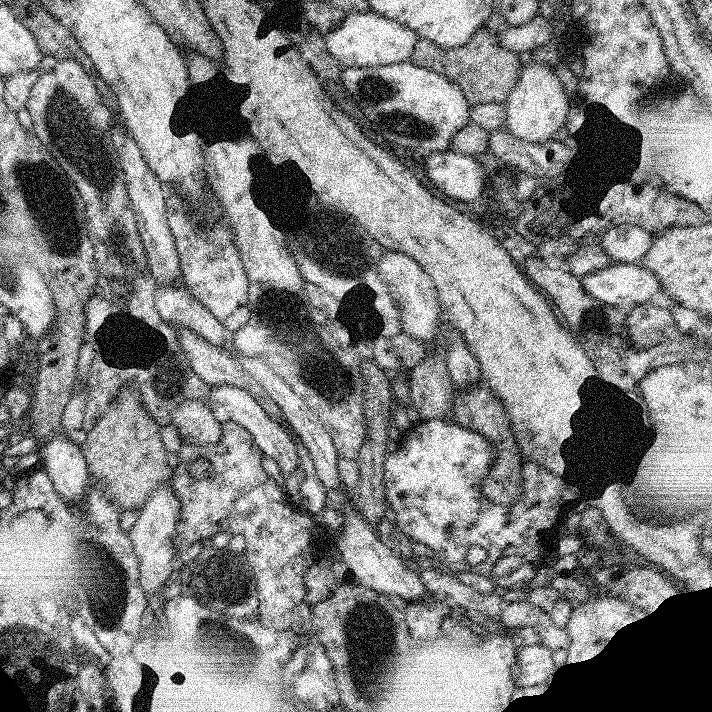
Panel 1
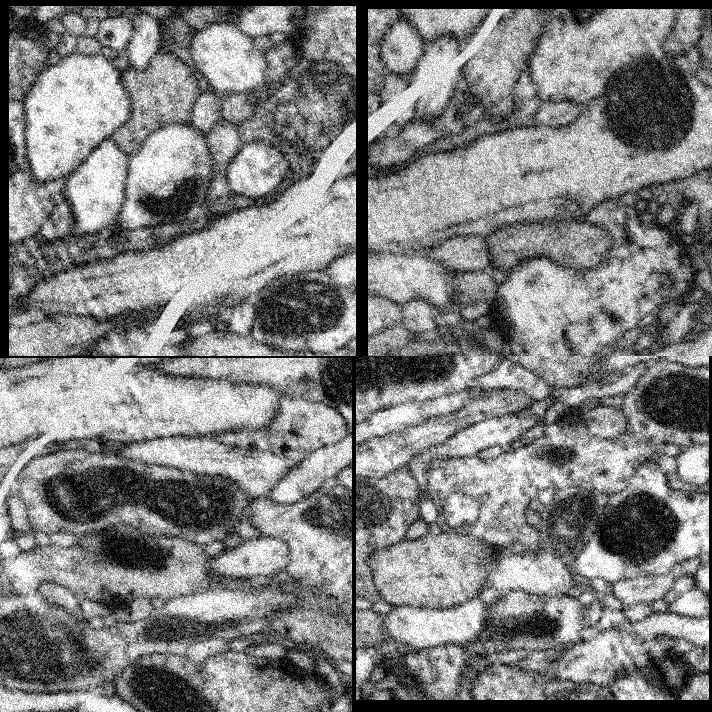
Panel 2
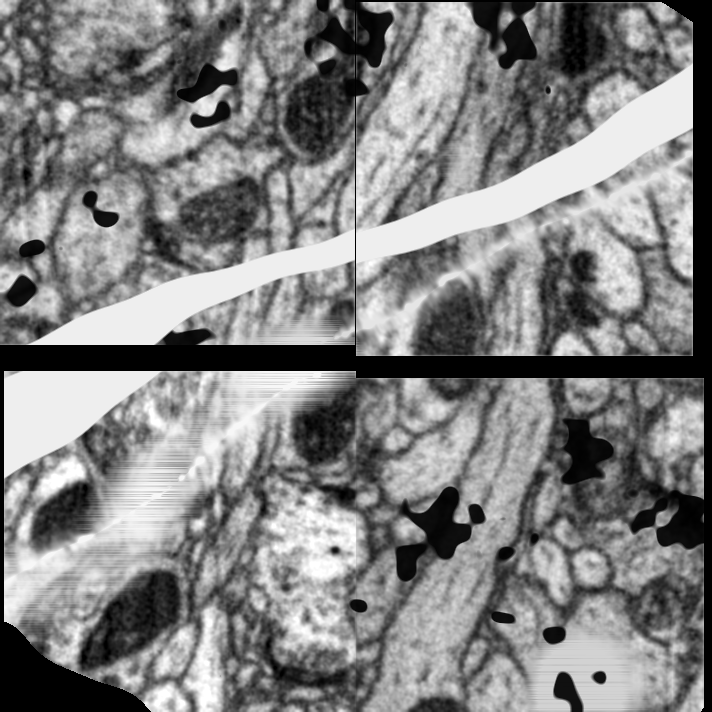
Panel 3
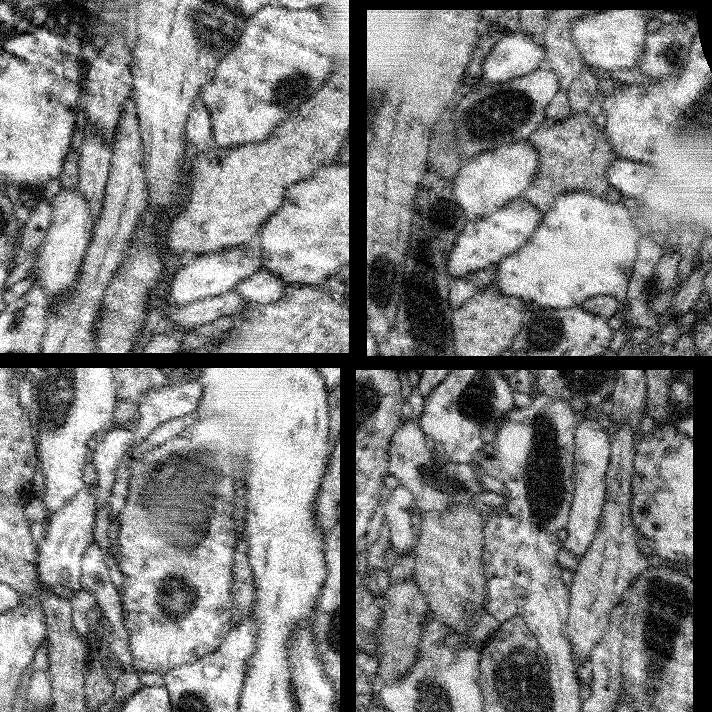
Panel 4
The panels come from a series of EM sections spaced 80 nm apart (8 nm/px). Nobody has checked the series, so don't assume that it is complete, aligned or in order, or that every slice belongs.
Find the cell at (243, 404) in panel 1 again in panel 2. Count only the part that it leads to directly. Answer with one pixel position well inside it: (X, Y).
(501, 431)

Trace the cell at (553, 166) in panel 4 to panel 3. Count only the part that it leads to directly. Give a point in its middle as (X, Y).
(674, 311)

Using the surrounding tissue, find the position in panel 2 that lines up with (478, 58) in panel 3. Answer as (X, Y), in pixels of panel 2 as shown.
(19, 364)

